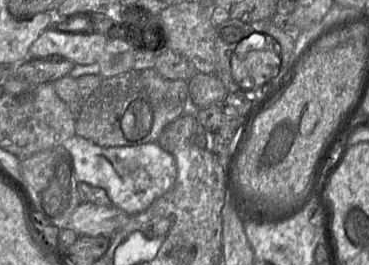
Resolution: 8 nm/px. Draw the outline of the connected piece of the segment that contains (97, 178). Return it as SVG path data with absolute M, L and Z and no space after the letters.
M79 135L63 142L73 159L77 182L103 188L112 204L127 215L146 210L175 184L177 165L172 154L158 142L133 146L103 147Z

